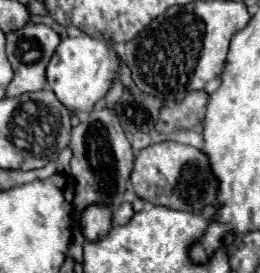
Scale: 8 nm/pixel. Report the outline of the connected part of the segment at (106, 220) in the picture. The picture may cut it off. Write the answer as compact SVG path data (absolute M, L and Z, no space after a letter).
M86 208L80 218L82 234L88 242L96 242L104 238L112 228L112 212L110 208Z

